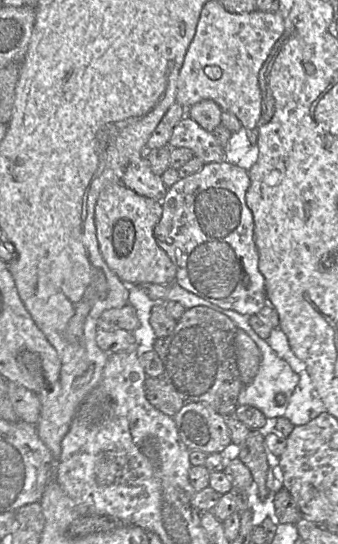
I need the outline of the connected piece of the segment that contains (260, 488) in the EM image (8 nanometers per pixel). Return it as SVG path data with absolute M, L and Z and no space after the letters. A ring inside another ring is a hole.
M251 430L246 440L240 445L238 458L250 470L257 487L258 495L265 499L270 495L266 486L267 472L272 466L272 458L266 449L264 435L258 430Z

